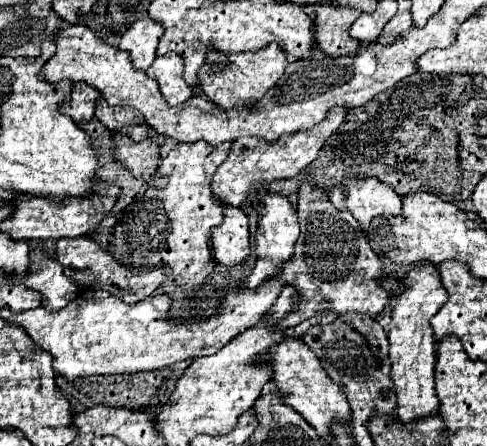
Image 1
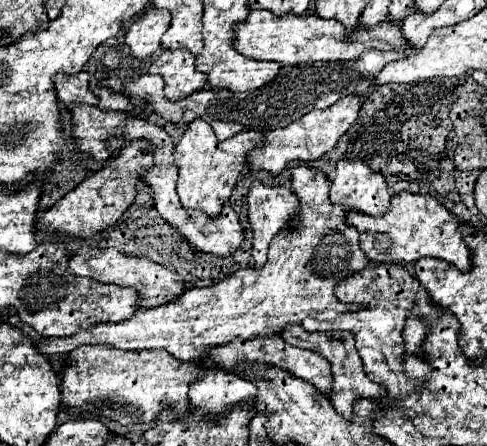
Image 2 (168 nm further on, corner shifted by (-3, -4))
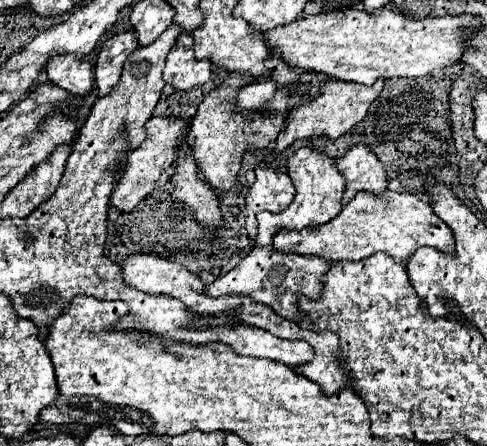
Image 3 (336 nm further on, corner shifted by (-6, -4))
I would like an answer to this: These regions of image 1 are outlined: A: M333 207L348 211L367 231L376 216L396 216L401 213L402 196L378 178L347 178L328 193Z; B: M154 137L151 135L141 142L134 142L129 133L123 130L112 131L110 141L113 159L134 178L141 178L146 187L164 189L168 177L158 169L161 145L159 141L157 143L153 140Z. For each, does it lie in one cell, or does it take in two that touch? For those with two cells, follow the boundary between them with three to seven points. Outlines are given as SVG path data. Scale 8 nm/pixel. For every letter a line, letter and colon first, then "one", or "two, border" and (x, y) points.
A: one
B: one

